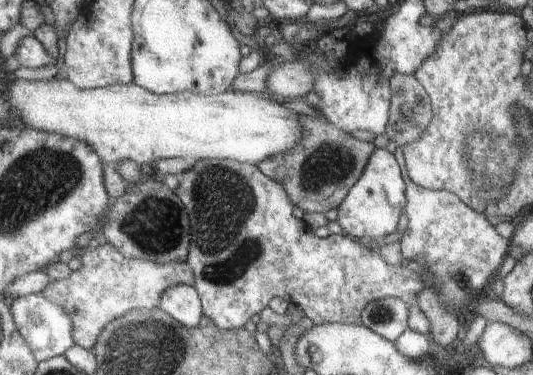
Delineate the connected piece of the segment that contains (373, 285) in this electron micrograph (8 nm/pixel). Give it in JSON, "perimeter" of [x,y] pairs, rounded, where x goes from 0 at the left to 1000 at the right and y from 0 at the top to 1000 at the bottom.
{"perimeter":[[[375,427],[375,432],[364,432],[356,443],[356,453],[345,464],[345,475],[338,475],[338,501],[330,512],[338,517],[338,528],[345,533],[345,549],[353,555],[353,565],[360,576],[360,661],[356,661],[356,693],[353,699],[360,704],[360,715],[368,725],[368,773],[379,789],[383,837],[394,843],[394,853],[405,853],[405,864],[413,875],[420,875],[420,880],[450,880],[450,875],[458,875],[458,864],[477,837],[488,843],[495,832],[495,821],[503,821],[503,811],[507,811],[507,800],[514,789],[537,795],[540,811],[567,816],[574,827],[574,837],[578,837],[578,853],[585,853],[589,869],[600,869],[600,864],[664,864],[664,869],[675,869],[679,864],[679,832],[683,832],[683,821],[694,805],[705,805],[705,800],[717,800],[717,795],[747,795],[747,800],[762,805],[765,816],[769,811],[777,821],[784,816],[780,795],[788,789],[788,773],[795,768],[795,757],[788,747],[792,715],[780,699],[765,699],[762,715],[754,715],[754,709],[732,709],[713,683],[709,667],[683,661],[668,635],[645,629],[645,624],[623,624],[615,635],[593,635],[589,624],[578,619],[578,597],[552,571],[555,565],[555,544],[540,523],[540,507],[525,485],[510,480],[507,469],[499,469],[492,459],[492,448],[480,443],[480,437],[458,437],[458,432],[443,432],[443,427]]]}

